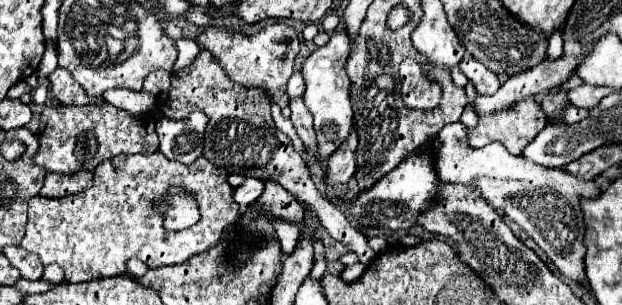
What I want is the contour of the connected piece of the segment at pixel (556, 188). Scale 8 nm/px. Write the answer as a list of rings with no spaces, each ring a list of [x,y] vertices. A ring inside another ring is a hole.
[[[452,123],[446,125],[440,135],[436,135],[436,141],[442,143],[436,157],[440,179],[444,183],[476,185],[494,209],[504,209],[504,213],[538,243],[538,247],[550,257],[550,261],[564,277],[572,279],[578,285],[584,285],[586,247],[580,199],[594,199],[600,195],[600,189],[596,189],[592,181],[582,181],[574,175],[568,175],[564,169],[546,169],[524,157],[516,157],[508,153],[502,143],[494,143],[494,147],[472,149],[468,147],[466,131],[466,125]]]

